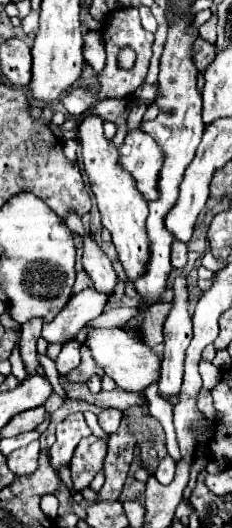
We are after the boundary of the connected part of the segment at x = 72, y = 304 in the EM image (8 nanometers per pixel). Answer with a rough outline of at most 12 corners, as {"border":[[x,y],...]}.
{"border":[[83,289],[43,325],[47,343],[65,345],[103,313],[109,295]]}

